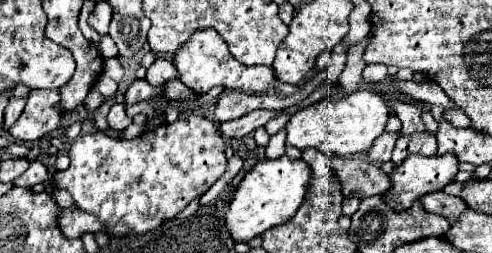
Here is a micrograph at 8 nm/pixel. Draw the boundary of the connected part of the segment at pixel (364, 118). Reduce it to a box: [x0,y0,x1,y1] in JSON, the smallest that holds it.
[287,90,391,156]

